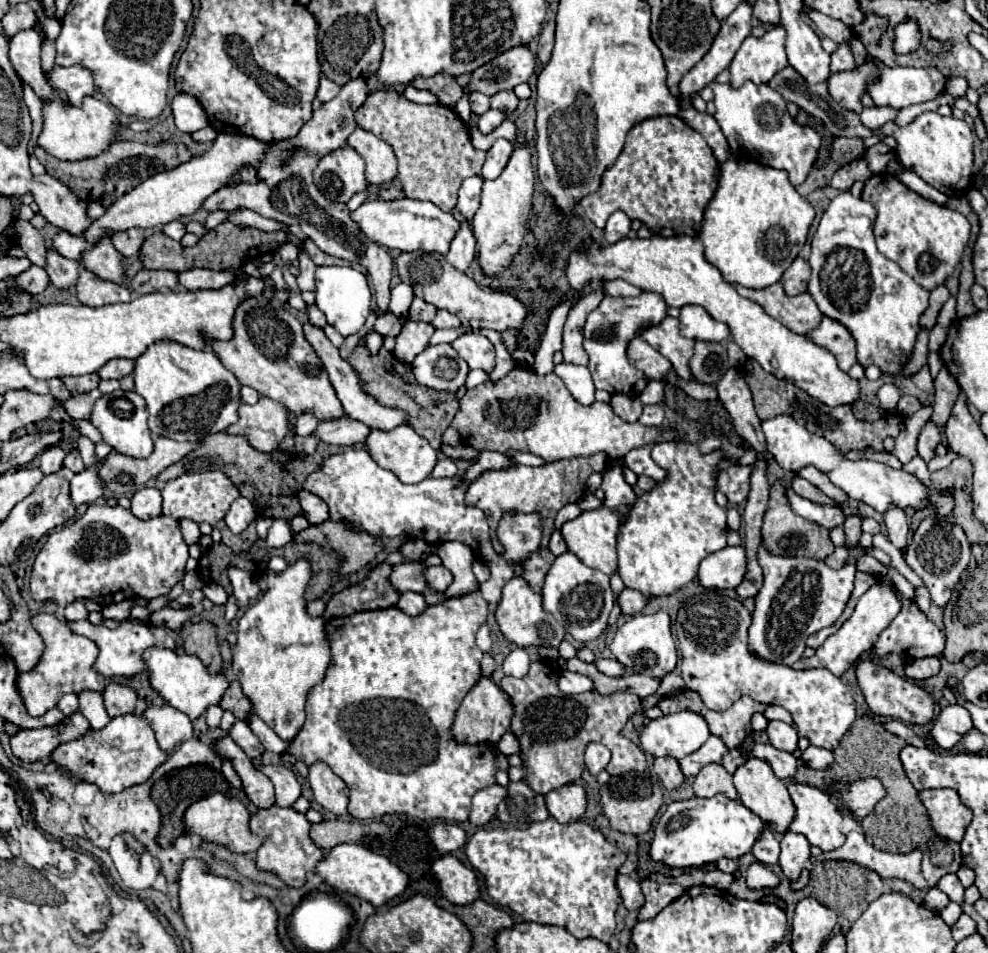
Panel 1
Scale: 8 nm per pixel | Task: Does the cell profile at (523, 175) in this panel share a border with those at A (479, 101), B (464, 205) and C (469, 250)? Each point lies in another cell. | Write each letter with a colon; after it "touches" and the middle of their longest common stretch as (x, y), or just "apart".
A: apart
B: touches (480, 200)
C: touches (474, 237)

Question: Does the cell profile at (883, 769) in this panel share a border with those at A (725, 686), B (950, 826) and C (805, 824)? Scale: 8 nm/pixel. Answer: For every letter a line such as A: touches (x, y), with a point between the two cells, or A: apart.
A: touches (845, 733)
B: touches (927, 813)
C: touches (810, 786)

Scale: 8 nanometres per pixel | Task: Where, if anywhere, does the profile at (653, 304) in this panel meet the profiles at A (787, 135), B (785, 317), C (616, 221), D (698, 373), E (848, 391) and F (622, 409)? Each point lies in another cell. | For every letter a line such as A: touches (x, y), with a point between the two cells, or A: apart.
A: apart
B: apart
C: apart
D: apart
E: touches (657, 294)
F: touches (625, 394)

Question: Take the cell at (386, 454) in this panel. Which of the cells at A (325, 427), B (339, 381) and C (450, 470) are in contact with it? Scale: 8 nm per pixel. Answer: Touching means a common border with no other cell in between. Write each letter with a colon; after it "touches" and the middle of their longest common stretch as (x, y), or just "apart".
A: touches (365, 437)
B: touches (388, 430)
C: touches (433, 467)

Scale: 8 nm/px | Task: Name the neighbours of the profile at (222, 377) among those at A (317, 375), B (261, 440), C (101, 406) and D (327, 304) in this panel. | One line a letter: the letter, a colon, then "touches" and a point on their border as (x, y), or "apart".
A: touches (225, 366)
B: touches (236, 416)
C: touches (147, 411)
D: apart

